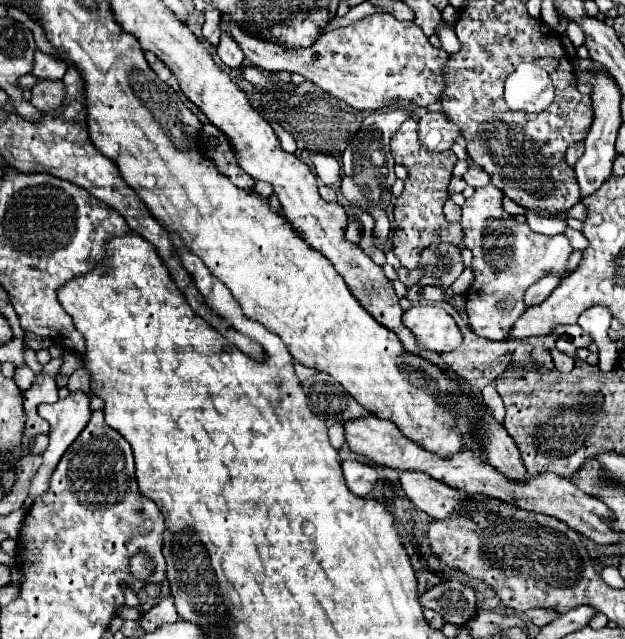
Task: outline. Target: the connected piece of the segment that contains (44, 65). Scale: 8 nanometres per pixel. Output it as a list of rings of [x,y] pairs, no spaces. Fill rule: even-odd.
[[[37,51],[37,55],[35,55],[35,65],[33,65],[33,75],[35,75],[35,77],[61,81],[63,75],[65,75],[65,71],[67,71],[65,61],[57,59],[57,57],[53,57],[53,55],[47,55],[47,53]]]

